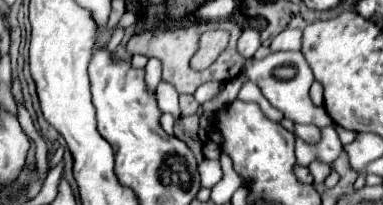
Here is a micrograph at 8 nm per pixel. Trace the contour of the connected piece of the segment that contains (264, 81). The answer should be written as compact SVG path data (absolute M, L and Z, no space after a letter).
M271 52L267 58L263 60L247 60L245 70L243 70L251 82L255 82L261 92L265 94L265 98L285 114L285 118L299 122L299 124L307 124L307 116L311 114L321 114L323 110L319 110L311 96L309 96L309 88L313 84L313 70L309 68L305 56L301 52Z

